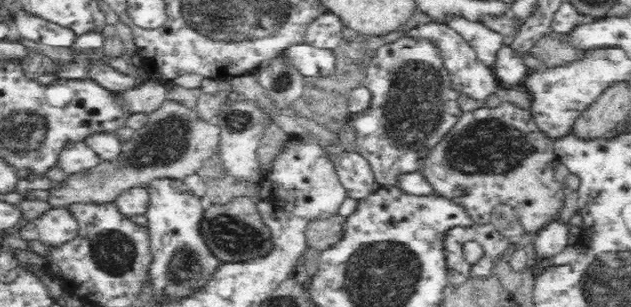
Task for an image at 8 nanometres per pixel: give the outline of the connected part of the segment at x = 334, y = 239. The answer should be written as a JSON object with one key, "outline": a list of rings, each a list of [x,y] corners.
{"outline":[[[335,215],[327,219],[313,219],[307,223],[306,245],[323,255],[344,240],[347,217]]]}

